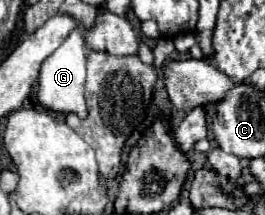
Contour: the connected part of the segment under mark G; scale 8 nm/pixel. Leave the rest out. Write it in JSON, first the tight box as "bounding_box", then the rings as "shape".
{"bounding_box":[37,27,87,119],"shape":[[[83,27],[73,29],[67,39],[59,45],[59,49],[49,55],[41,63],[41,73],[39,73],[39,91],[37,99],[43,107],[59,113],[77,113],[81,119],[87,115],[85,107],[85,37],[83,37]]]}

